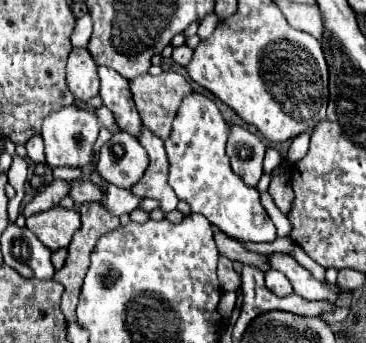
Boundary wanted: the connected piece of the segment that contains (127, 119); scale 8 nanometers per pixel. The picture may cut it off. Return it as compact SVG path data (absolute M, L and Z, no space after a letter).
M97 66L97 72L99 72L99 80L101 80L103 104L113 112L119 130L123 130L135 138L141 136L143 124L141 124L139 112L133 104L133 98L129 92L129 82L107 66Z

